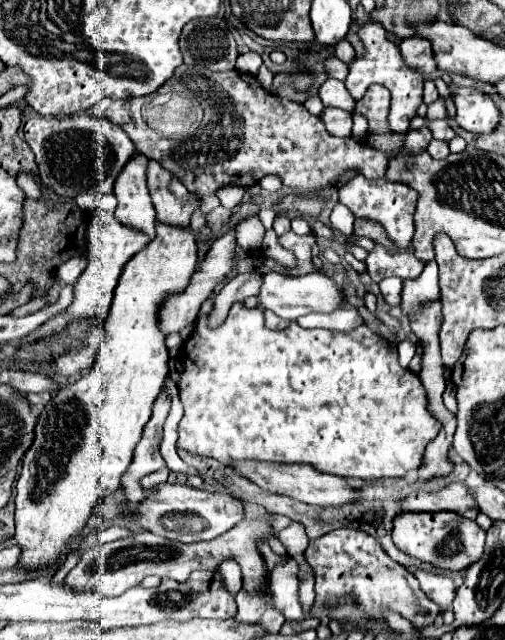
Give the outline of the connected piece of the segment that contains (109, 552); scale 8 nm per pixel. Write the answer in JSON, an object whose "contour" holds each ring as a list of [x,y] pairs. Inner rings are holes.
{"contour":[[[241,520],[233,530],[209,540],[209,542],[195,542],[195,544],[181,544],[181,542],[169,542],[165,538],[157,538],[155,534],[149,534],[147,530],[141,530],[129,538],[121,538],[109,544],[101,544],[89,552],[85,552],[79,560],[79,564],[67,574],[69,586],[77,590],[101,590],[107,596],[123,594],[127,588],[133,588],[141,582],[141,578],[159,574],[161,578],[175,578],[177,582],[183,582],[193,570],[205,570],[219,566],[227,556],[235,558],[237,564],[243,570],[243,584],[249,592],[259,592],[265,586],[265,562],[257,550],[259,534],[269,532],[269,526],[261,520]]]}

